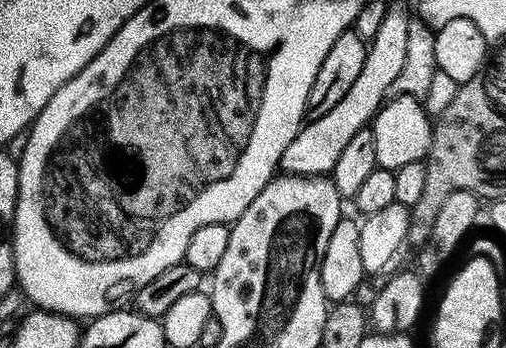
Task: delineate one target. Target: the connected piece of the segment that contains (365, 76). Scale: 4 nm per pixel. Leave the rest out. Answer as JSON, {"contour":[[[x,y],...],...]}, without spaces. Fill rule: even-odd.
{"contour":[[[369,60],[365,68],[357,76],[357,81],[349,87],[349,92],[341,96],[335,107],[329,108],[325,116],[310,119],[299,127],[297,136],[279,161],[279,170],[283,174],[302,174],[304,176],[327,176],[337,164],[337,159],[353,136],[361,132],[378,114],[380,106],[392,93],[395,81],[401,75],[402,64],[399,60],[394,62],[375,62]]]}

